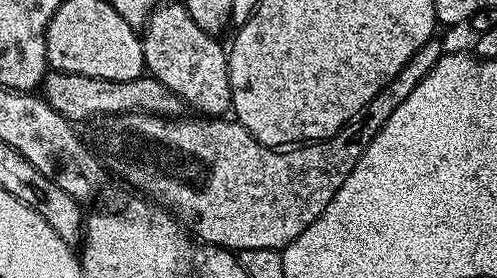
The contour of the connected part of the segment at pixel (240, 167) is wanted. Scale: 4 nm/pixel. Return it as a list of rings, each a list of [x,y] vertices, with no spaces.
[[[432,37],[413,57],[409,57],[401,73],[397,73],[397,77],[393,77],[393,81],[389,81],[389,85],[382,87],[377,97],[365,105],[362,115],[350,119],[328,139],[308,141],[290,149],[276,149],[258,143],[238,121],[227,117],[187,119],[131,111],[128,115],[112,115],[106,120],[102,158],[112,172],[115,170],[125,182],[132,183],[139,190],[136,192],[150,197],[178,216],[196,240],[204,239],[204,244],[225,247],[236,253],[243,250],[279,251],[301,237],[301,233],[305,233],[305,229],[309,229],[309,225],[325,213],[325,205],[329,205],[337,189],[345,185],[345,177],[353,173],[357,161],[361,161],[365,149],[369,149],[369,141],[377,137],[381,125],[393,117],[401,101],[405,101],[405,97],[409,97],[409,93],[413,93],[413,89],[417,89],[417,85],[432,71],[445,53],[445,47],[438,39]]]

